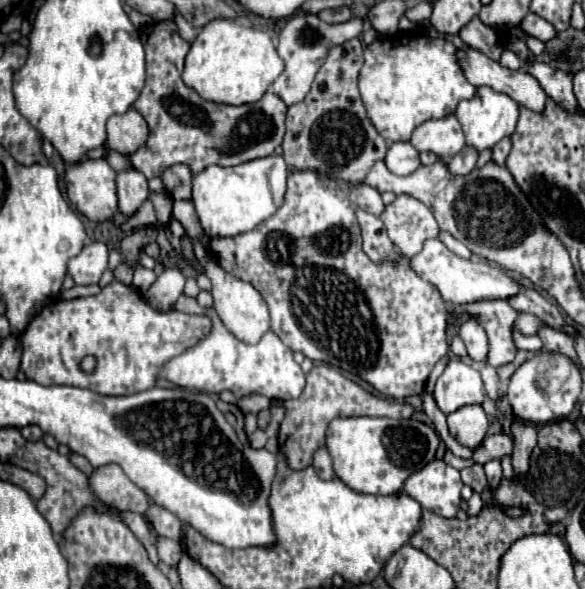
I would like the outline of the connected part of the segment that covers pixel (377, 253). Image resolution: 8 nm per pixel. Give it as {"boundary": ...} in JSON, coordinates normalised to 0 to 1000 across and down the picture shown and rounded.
{"boundary":[[[609,351],[609,372],[619,389],[622,430],[632,440],[653,443],[653,440],[680,440],[684,436],[674,413],[663,406],[663,396],[656,392],[656,379],[643,365],[632,365],[622,355]]]}

